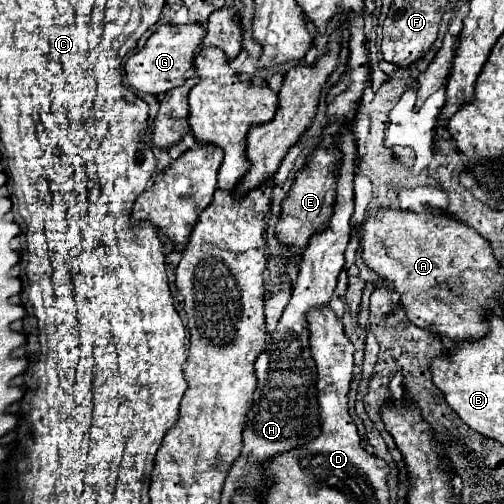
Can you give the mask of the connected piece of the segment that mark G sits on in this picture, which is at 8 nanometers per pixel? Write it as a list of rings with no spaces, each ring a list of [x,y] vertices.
[[[160,24],[158,30],[146,40],[144,48],[132,54],[126,60],[126,82],[140,92],[146,94],[164,94],[176,86],[182,86],[188,78],[194,76],[194,56],[202,44],[204,26],[200,24]]]

